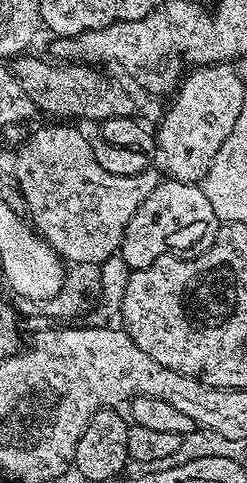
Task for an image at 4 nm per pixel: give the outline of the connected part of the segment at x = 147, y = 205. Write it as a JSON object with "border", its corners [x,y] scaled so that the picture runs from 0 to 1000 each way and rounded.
{"border":[[[676,366],[656,373],[640,387],[619,389],[611,402],[551,433],[514,464],[510,478],[498,480],[494,505],[486,511],[486,534],[514,542],[514,553],[555,555],[595,551],[615,538],[656,526],[692,522],[753,522],[765,509],[785,509],[798,501],[830,503],[862,487],[891,455],[842,414],[830,391],[814,383],[781,377],[733,377],[721,369]]]}

